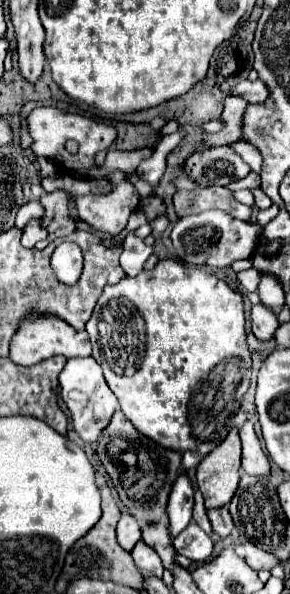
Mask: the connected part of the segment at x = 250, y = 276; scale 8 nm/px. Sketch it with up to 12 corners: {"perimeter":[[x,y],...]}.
{"perimeter":[[254,269],[238,273],[238,281],[250,293],[260,283],[260,273]]}

